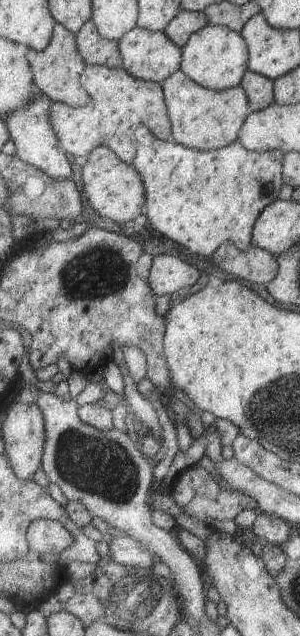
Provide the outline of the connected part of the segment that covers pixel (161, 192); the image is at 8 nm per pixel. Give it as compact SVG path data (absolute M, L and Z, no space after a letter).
M144 126L135 127L133 138L136 155L130 164L142 180L145 189L144 214L156 233L200 257L210 258L222 242L232 242L243 252L252 247L254 222L262 208L277 199L283 183L281 169L284 154L281 151L248 151L237 139L214 151L194 151L171 140L164 143Z

